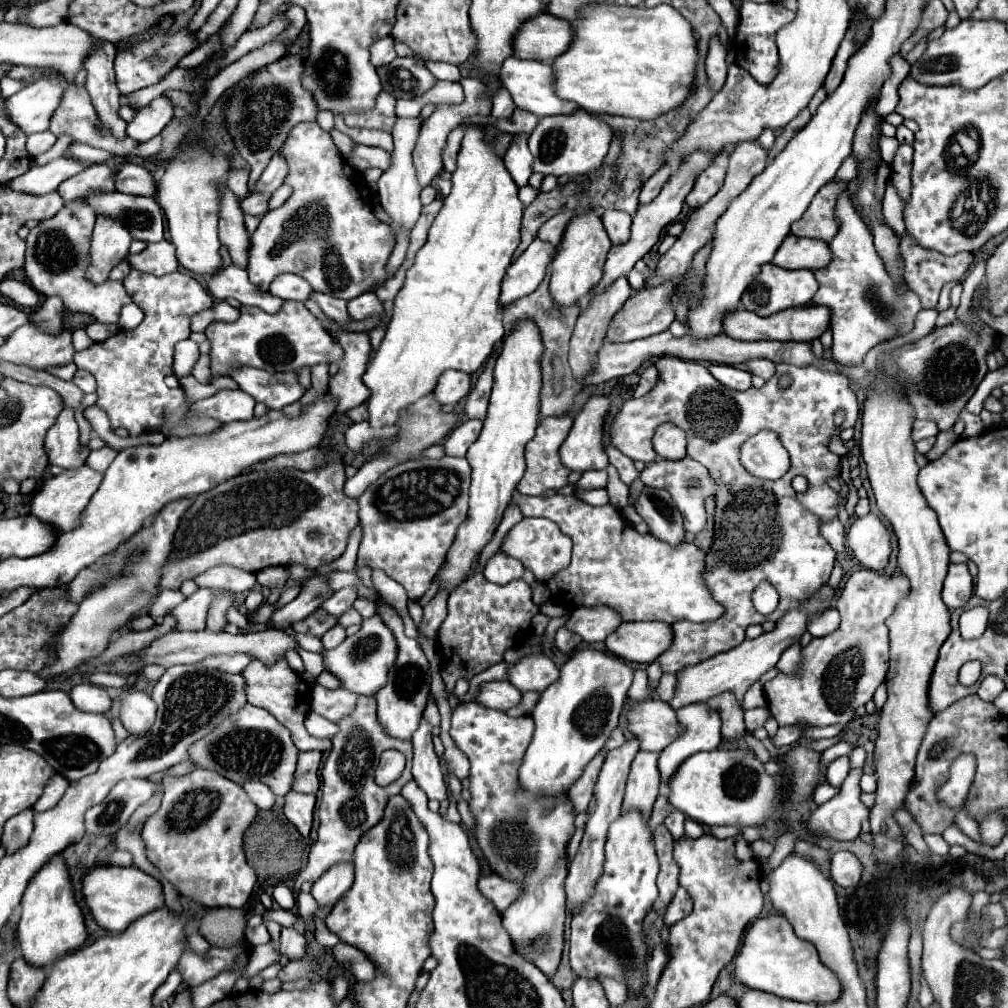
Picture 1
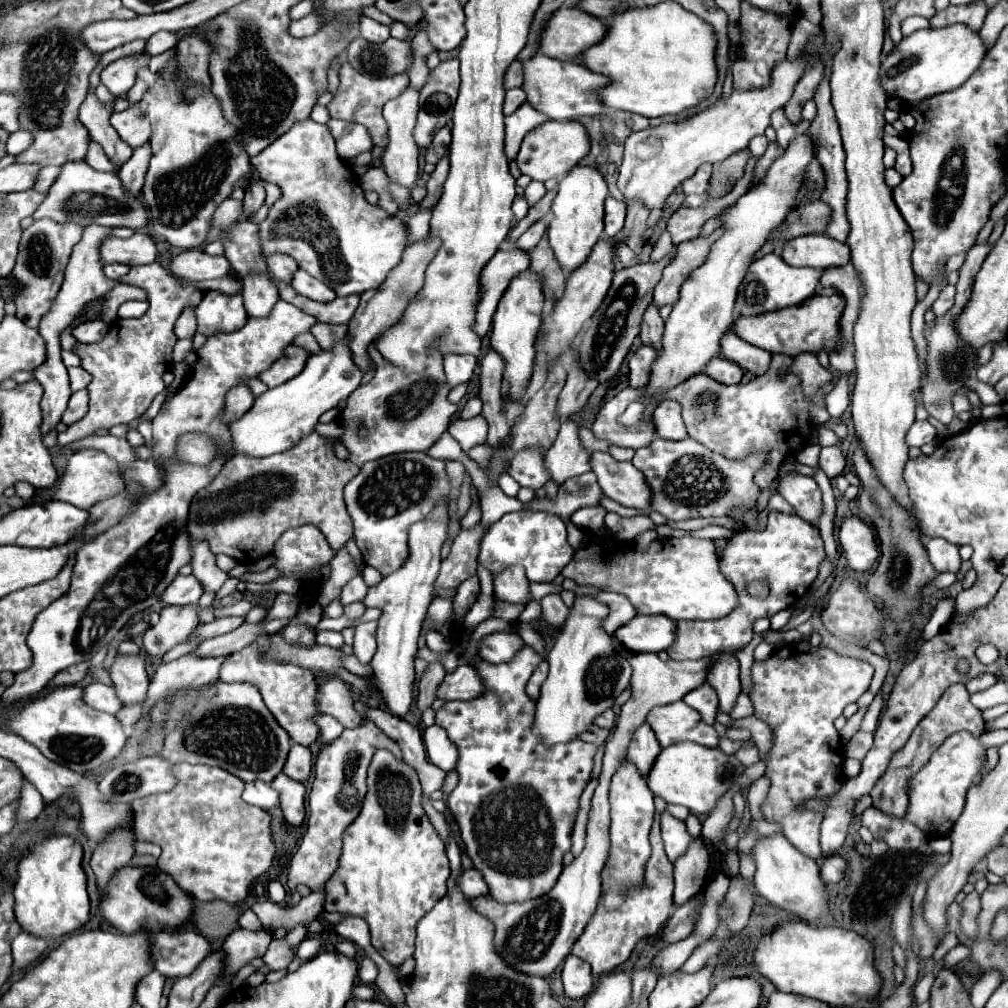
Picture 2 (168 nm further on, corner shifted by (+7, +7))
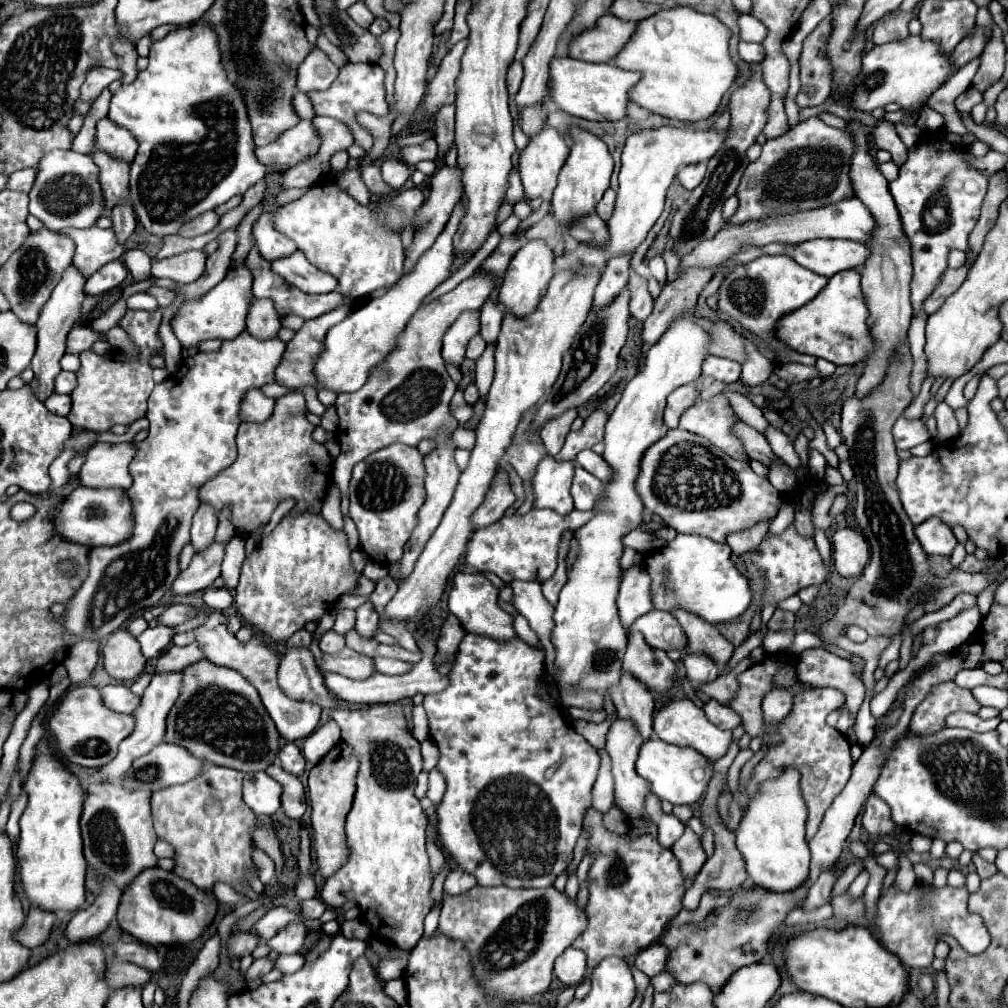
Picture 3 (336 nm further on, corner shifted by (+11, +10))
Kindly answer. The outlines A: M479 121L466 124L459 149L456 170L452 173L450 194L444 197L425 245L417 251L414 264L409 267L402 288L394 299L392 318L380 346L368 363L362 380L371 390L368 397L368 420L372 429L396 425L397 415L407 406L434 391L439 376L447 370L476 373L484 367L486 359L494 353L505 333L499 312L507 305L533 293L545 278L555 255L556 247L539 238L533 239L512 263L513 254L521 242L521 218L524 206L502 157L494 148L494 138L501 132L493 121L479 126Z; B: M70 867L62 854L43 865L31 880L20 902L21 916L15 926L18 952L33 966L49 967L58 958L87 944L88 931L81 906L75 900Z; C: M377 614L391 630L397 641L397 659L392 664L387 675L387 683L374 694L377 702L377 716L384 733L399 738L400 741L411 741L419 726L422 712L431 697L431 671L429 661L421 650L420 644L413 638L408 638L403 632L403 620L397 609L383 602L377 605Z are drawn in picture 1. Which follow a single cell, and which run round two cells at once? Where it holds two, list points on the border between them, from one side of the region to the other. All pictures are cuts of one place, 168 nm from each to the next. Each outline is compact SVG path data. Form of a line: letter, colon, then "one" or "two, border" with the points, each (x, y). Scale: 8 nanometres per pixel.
A: two, border (512, 263), (506, 268), (500, 283), (497, 304), (501, 309)
B: one
C: one

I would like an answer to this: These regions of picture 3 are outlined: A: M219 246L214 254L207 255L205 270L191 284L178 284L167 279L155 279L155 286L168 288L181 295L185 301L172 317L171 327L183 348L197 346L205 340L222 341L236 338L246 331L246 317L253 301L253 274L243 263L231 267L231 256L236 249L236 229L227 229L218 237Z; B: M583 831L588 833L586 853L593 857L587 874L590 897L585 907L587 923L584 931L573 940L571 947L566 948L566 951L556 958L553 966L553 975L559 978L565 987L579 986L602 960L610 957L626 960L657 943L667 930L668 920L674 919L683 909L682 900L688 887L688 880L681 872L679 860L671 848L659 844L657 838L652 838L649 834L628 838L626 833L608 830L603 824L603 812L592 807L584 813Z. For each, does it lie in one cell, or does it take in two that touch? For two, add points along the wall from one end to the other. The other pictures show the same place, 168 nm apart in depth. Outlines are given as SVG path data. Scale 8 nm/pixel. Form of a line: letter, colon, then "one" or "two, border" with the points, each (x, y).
A: two, border (231, 267), (217, 283), (202, 295), (184, 300)
B: two, border (571, 947), (576, 947), (583, 953), (588, 972)

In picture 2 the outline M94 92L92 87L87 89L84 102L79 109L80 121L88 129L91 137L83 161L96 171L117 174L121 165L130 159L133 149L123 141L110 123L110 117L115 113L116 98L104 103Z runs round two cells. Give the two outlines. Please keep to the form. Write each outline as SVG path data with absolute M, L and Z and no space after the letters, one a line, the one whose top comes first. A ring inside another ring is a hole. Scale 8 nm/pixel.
M89 87L87 94L79 109L80 121L90 132L91 141L96 141L117 168L130 159L133 153L132 147L118 135L118 131L112 128L110 117L114 112L116 98L111 101L100 101L94 93L94 89Z
M90 140L90 144L87 149L87 155L83 161L86 161L89 167L96 169L96 171L114 174L119 172L117 165L114 164L114 162L112 162L107 155L105 155L104 149L102 149L102 146L99 143L96 143L96 141Z

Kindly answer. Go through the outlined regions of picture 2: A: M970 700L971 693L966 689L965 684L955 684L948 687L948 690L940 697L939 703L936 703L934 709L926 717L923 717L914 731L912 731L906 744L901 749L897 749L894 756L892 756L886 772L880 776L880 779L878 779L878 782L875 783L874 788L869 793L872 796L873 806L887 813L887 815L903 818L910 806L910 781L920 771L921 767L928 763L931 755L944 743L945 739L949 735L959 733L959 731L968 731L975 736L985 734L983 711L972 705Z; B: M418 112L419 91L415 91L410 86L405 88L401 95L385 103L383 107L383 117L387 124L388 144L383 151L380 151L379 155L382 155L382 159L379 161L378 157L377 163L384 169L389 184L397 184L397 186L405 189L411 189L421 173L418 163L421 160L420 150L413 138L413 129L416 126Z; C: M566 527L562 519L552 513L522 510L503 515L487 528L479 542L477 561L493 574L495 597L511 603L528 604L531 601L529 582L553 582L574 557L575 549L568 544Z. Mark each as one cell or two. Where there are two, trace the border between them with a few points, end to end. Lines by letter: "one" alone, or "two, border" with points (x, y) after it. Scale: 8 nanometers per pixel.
A: one
B: one
C: two, border (493, 574), (506, 566), (518, 564), (524, 570), (524, 574), (529, 581)

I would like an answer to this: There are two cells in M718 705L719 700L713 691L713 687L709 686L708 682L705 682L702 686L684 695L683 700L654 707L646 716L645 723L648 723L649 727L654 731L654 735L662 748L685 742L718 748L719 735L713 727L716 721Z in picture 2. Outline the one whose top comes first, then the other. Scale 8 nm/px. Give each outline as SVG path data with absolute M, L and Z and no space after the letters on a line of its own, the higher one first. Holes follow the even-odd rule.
M708 682L703 683L702 686L684 695L683 701L686 705L700 713L704 723L714 726L719 700L713 691L713 687L709 686Z
M683 700L654 707L646 716L645 723L654 731L662 748L685 742L719 747L719 735L713 725L704 723L700 713Z

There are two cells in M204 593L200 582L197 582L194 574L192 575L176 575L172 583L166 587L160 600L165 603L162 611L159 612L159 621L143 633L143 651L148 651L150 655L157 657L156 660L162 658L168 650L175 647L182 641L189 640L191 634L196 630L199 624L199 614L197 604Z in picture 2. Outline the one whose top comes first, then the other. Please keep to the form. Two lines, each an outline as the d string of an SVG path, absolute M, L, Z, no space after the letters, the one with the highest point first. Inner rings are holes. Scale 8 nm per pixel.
M179 574L166 587L166 590L160 596L160 600L166 606L197 605L203 593L204 589L200 582L197 582L194 574L187 576Z
M197 605L165 606L159 612L159 621L143 633L143 651L162 658L168 650L189 640L199 624Z

